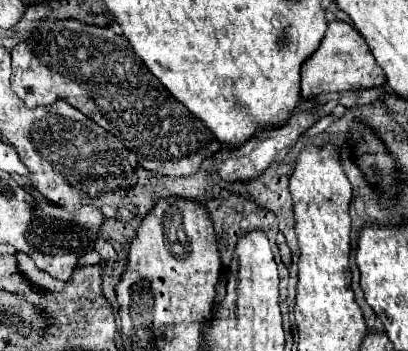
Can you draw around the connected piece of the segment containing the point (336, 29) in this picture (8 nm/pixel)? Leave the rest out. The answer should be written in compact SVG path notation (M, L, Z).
M333 20L327 26L327 32L319 48L309 56L301 66L301 98L303 100L323 100L323 96L333 92L349 92L357 88L373 88L385 82L385 74L375 64L369 46L363 36L349 24Z

